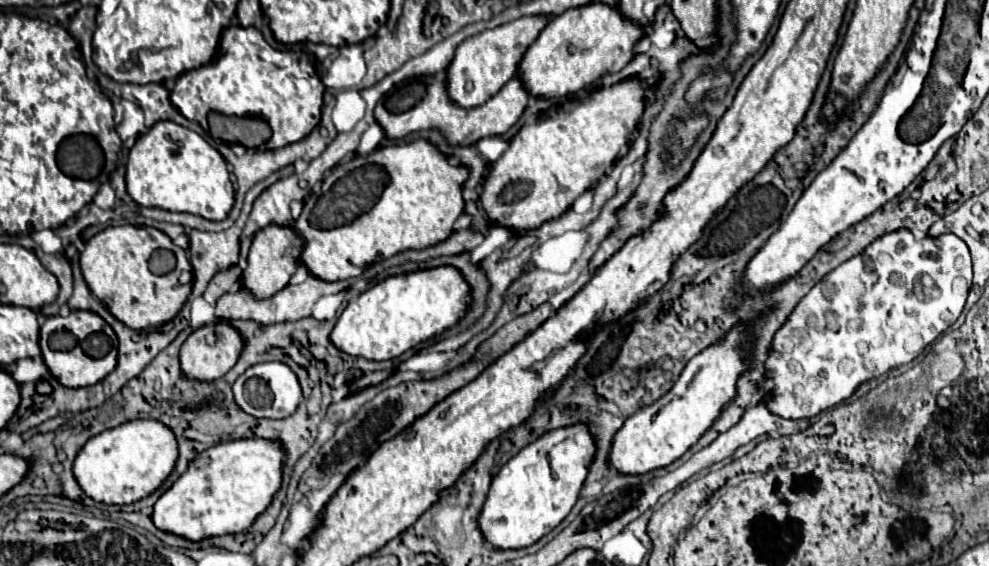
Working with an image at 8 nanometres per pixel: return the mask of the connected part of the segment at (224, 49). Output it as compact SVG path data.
M231 25L222 34L220 50L214 56L214 62L198 70L180 74L170 94L170 100L188 120L198 122L202 128L208 126L206 118L210 110L226 114L226 116L258 116L266 120L272 128L272 136L264 148L274 150L274 148L282 148L286 144L298 142L314 130L314 126L320 122L322 94L324 94L324 84L316 72L314 63L306 53L274 50L256 28Z

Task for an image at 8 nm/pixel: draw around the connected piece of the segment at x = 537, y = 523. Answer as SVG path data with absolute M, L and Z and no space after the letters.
M570 426L570 430L554 430L554 434L544 434L536 442L522 448L492 478L490 492L476 520L484 540L490 542L494 550L518 550L532 546L550 530L554 530L568 516L568 512L578 500L582 482L586 480L586 466L590 466L590 454L594 454L594 442L590 442L586 426Z

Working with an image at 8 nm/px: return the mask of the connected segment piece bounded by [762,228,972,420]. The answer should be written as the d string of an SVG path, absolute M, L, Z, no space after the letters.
M906 228L876 238L862 254L846 260L826 274L792 310L772 338L772 350L764 362L766 374L762 398L768 410L780 418L814 418L820 412L848 400L856 388L892 368L912 362L960 316L972 286L972 258L964 240L956 234L916 240Z

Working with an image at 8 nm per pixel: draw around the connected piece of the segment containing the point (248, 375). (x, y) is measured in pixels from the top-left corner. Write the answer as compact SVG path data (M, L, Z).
M264 362L254 364L250 370L246 370L236 382L234 382L234 398L236 404L254 418L288 418L296 412L300 400L302 400L302 388L298 384L296 374L288 368L284 362Z

